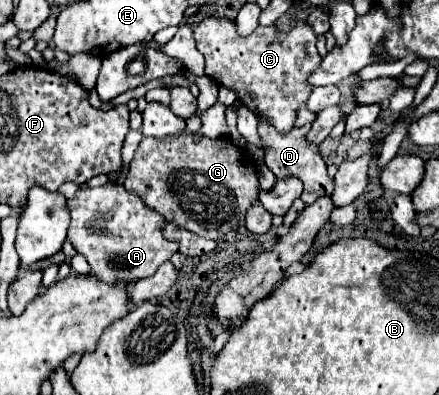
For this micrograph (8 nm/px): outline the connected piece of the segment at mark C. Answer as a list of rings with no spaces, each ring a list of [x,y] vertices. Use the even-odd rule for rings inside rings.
[[[206,17],[196,25],[194,39],[198,51],[206,59],[208,77],[218,85],[234,89],[242,105],[246,105],[256,117],[266,115],[278,131],[286,133],[294,127],[296,109],[306,103],[312,91],[306,79],[320,63],[316,49],[318,37],[308,25],[298,23],[288,33],[278,33],[274,25],[258,27],[250,37],[240,37],[234,21]]]

